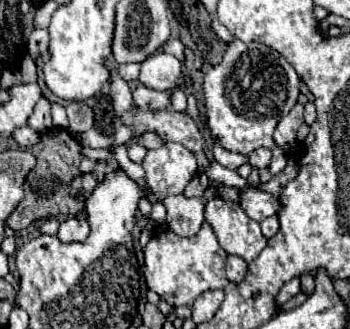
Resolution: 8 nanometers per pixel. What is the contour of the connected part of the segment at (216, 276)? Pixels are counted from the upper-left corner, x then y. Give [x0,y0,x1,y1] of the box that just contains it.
[145,223,229,307]

